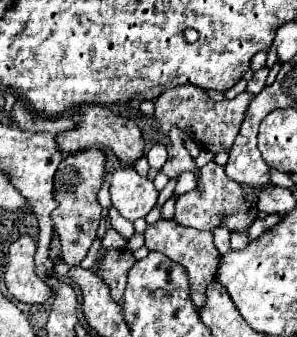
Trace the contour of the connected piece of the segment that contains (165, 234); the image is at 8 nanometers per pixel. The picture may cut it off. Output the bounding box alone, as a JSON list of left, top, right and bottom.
[145,220,221,306]

